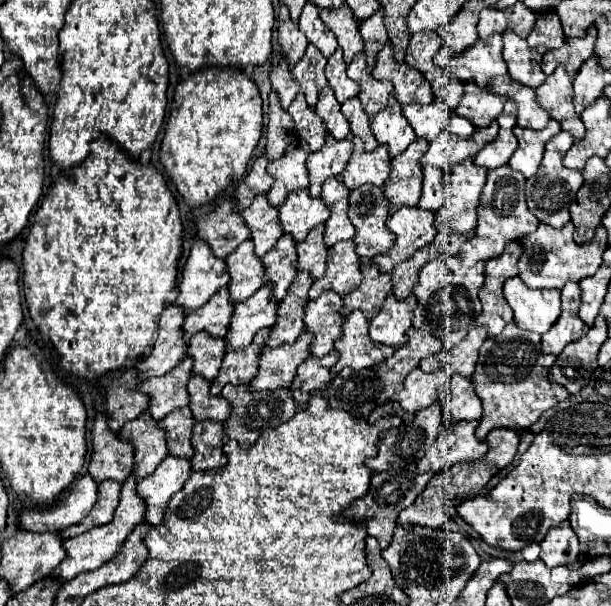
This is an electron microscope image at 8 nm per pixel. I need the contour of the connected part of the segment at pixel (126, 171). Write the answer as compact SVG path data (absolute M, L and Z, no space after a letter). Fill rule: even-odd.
M109 139L93 141L87 159L57 177L25 241L23 291L31 319L59 353L63 371L95 379L151 353L159 317L175 299L181 231L179 207L165 177L151 163L143 165Z

